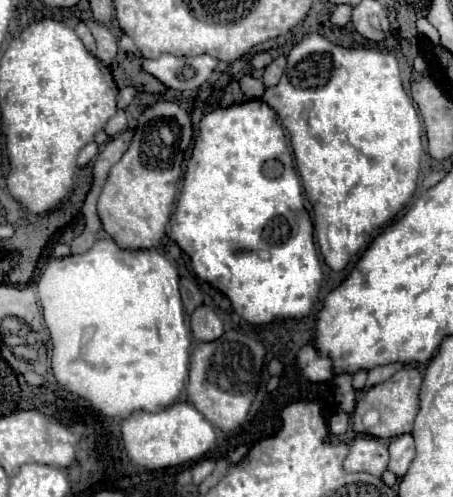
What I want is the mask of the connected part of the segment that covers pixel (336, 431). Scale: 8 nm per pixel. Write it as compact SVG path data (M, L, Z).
M338 410L334 416L330 416L328 420L329 430L334 435L342 435L346 432L346 428L350 426L350 416L342 410Z

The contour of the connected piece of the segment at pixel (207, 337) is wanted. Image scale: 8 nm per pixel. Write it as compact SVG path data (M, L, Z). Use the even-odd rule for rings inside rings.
M200 306L190 316L190 328L196 342L212 342L224 334L222 320L210 306Z

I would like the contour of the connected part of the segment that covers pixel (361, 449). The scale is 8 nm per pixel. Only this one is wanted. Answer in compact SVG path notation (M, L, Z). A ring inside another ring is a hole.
M354 438L350 442L350 454L344 460L344 470L382 476L388 470L388 460L390 452L378 438Z

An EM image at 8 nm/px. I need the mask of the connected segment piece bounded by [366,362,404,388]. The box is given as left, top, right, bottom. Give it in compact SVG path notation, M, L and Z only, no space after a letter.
M392 362L392 364L386 364L386 366L376 366L368 372L368 382L366 382L366 388L374 386L374 384L380 384L384 380L388 380L394 372L398 372L400 368L404 368L404 364L400 362Z

